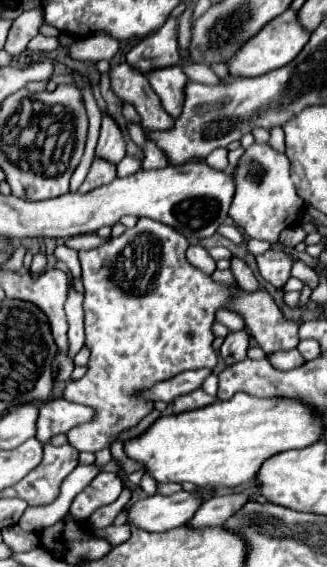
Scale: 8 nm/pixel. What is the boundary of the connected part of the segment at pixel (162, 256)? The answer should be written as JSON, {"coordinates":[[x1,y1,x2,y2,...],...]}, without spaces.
{"coordinates":[[139,218,133,228,127,228,121,236,109,238,109,242,79,252,81,268,83,268,83,284,85,284,85,346,91,350,87,374,77,382,67,382,63,390,63,398,69,402,77,402,95,410,91,422,79,424,67,432,69,444,77,450,99,452,109,448,111,442,125,430,133,428,141,418,145,418,153,410,151,400,141,400,137,392,151,388,161,380,169,380,185,370,197,368,215,368,217,354,211,348,213,344,213,322,215,312,219,308,237,312,243,316,247,330,257,340,257,344,269,352,293,350,299,344,297,338,297,322,287,320,267,290,259,288,255,292,245,292,241,286,217,284,211,276,191,266,185,258,189,242,187,238,171,226,165,226,155,220]]}

